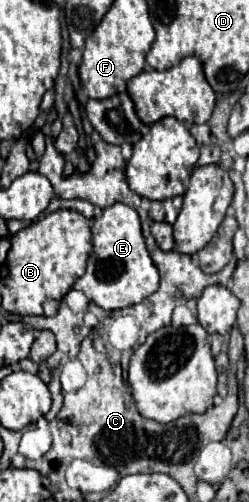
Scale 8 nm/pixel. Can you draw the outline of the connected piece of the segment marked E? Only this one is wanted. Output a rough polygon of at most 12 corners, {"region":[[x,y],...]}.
{"region":[[124,203],[94,219],[74,289],[106,311],[158,289],[140,219]]}

